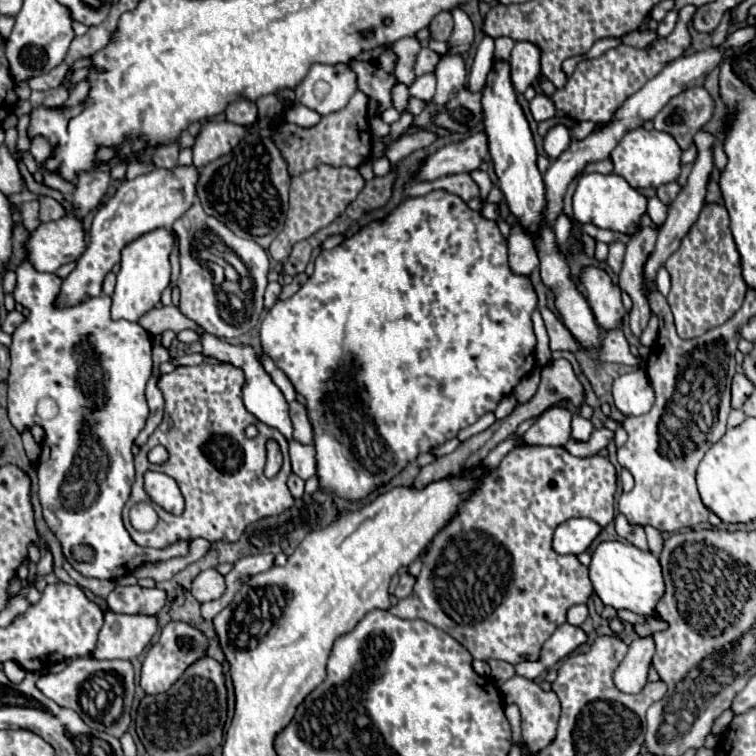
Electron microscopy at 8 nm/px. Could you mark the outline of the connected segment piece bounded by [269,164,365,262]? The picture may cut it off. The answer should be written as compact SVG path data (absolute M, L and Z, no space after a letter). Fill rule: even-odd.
M321 164L321 166L315 166L313 170L307 170L295 178L291 178L289 212L287 212L285 228L271 244L269 254L277 262L285 260L297 242L311 238L315 232L329 226L331 222L335 222L345 212L345 208L357 198L357 194L363 190L363 186L365 186L365 178L359 174L357 168L349 168L349 166L337 168L337 166Z

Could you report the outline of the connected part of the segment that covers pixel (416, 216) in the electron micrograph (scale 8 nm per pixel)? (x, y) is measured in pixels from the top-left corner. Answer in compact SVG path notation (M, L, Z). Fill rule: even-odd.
M435 190L419 198L407 198L399 208L395 208L389 214L387 220L373 222L371 226L361 228L355 236L347 238L341 246L333 250L323 250L315 258L315 272L311 274L307 284L303 284L295 296L287 300L279 300L261 322L263 352L271 356L273 362L287 374L295 390L307 398L309 422L313 426L313 436L315 436L313 442L317 450L317 476L321 482L321 490L337 494L347 500L359 500L367 496L371 490L375 490L377 486L389 482L395 474L403 470L403 466L407 466L409 460L415 460L417 454L429 452L433 446L455 438L461 428L471 426L485 412L493 412L499 400L511 394L511 390L519 384L519 380L537 366L535 334L531 326L531 312L535 308L537 308L537 296L529 278L513 276L513 272L509 270L507 242L503 240L497 224L493 220L491 222L485 220L479 212L473 212L459 196L453 196L445 190ZM375 366L381 366L381 376L377 374Z

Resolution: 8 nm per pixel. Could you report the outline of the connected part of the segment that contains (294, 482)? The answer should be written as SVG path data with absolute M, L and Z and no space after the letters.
M291 474L291 476L289 476L287 486L289 486L289 490L291 490L293 498L301 498L301 496L303 496L303 492L305 492L305 480L303 480L303 478L299 478L297 474Z

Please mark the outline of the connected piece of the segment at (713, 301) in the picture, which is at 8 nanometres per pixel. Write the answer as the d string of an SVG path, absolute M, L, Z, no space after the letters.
M705 204L699 220L683 238L679 250L667 258L665 268L671 274L667 302L675 316L677 334L683 340L693 340L707 330L725 324L745 300L747 284L741 276L739 252L729 230L729 214L721 204Z

